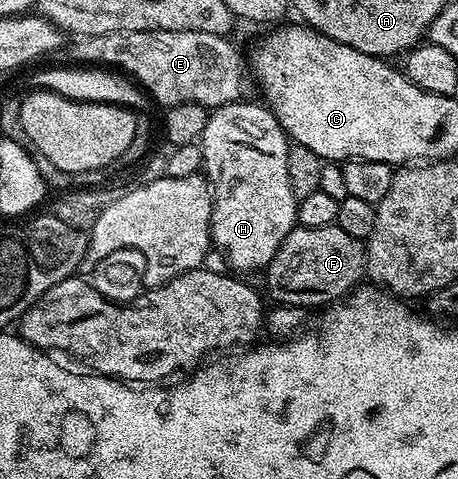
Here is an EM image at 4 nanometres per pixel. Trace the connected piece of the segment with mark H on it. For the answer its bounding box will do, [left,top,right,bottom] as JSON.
[200,102,298,274]

